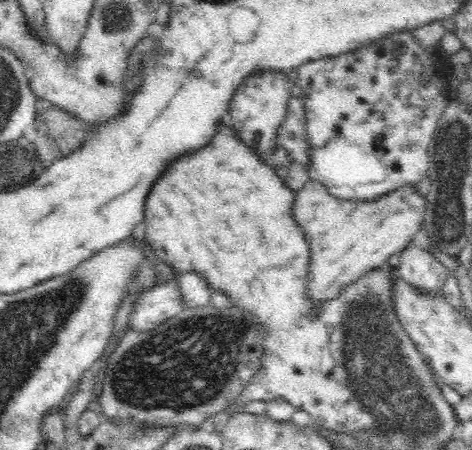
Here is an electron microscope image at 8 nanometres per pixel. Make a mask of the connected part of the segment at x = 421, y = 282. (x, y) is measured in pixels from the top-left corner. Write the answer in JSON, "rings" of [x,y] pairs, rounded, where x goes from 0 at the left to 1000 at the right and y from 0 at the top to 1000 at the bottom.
{"rings":[[[875,531],[847,558],[845,607],[873,633],[903,647],[932,647],[936,629],[956,607],[911,556],[894,553]]]}

